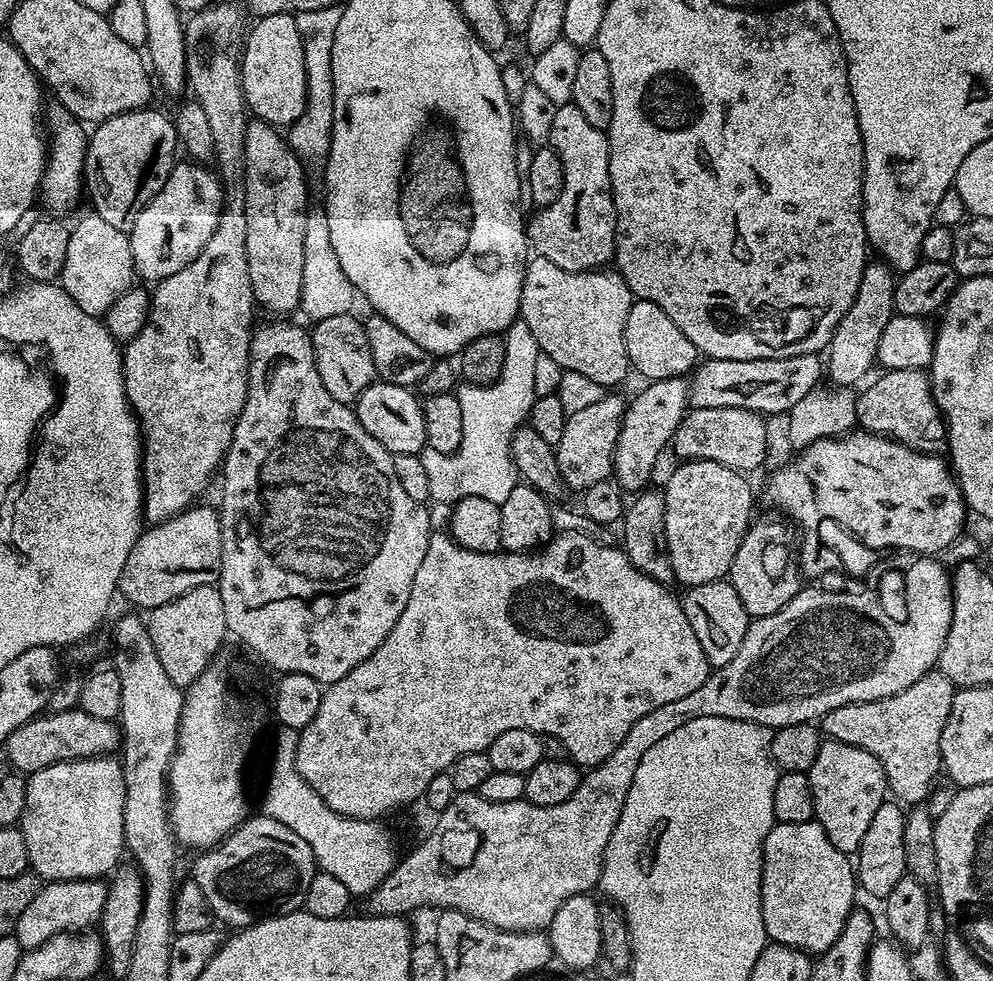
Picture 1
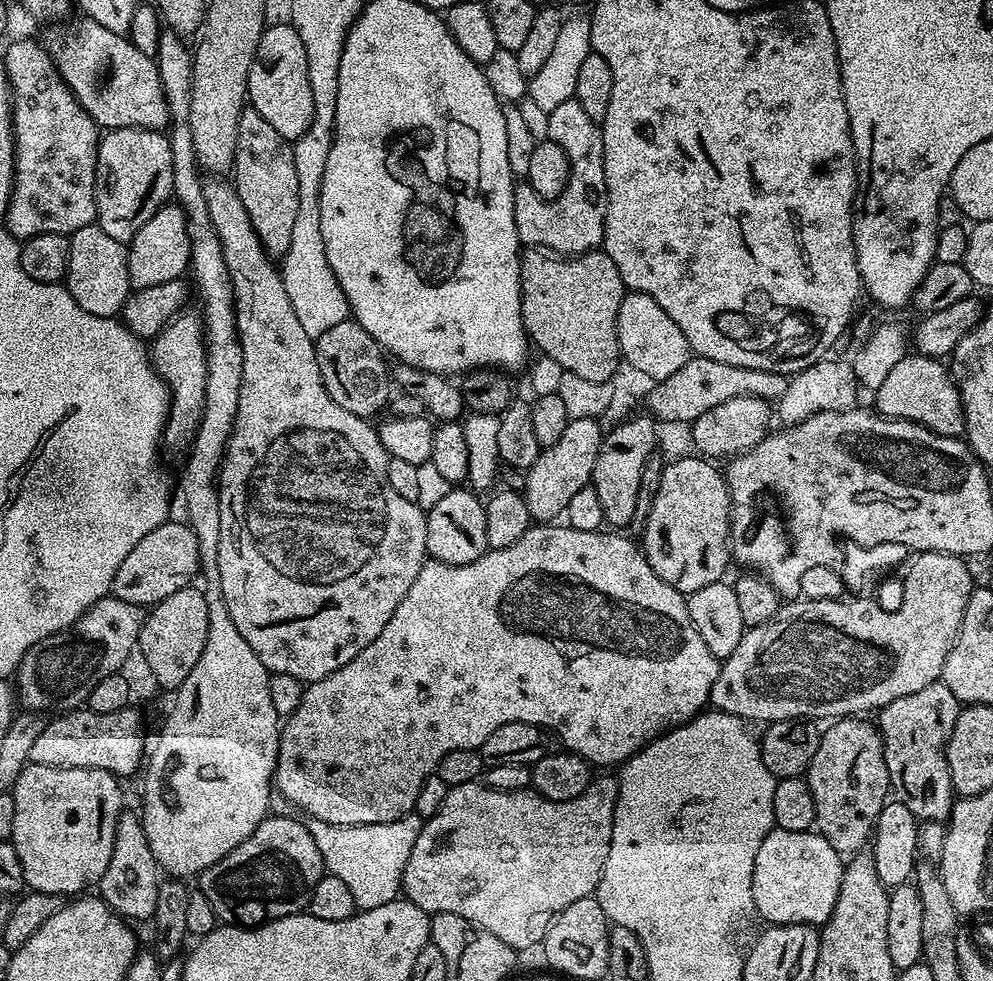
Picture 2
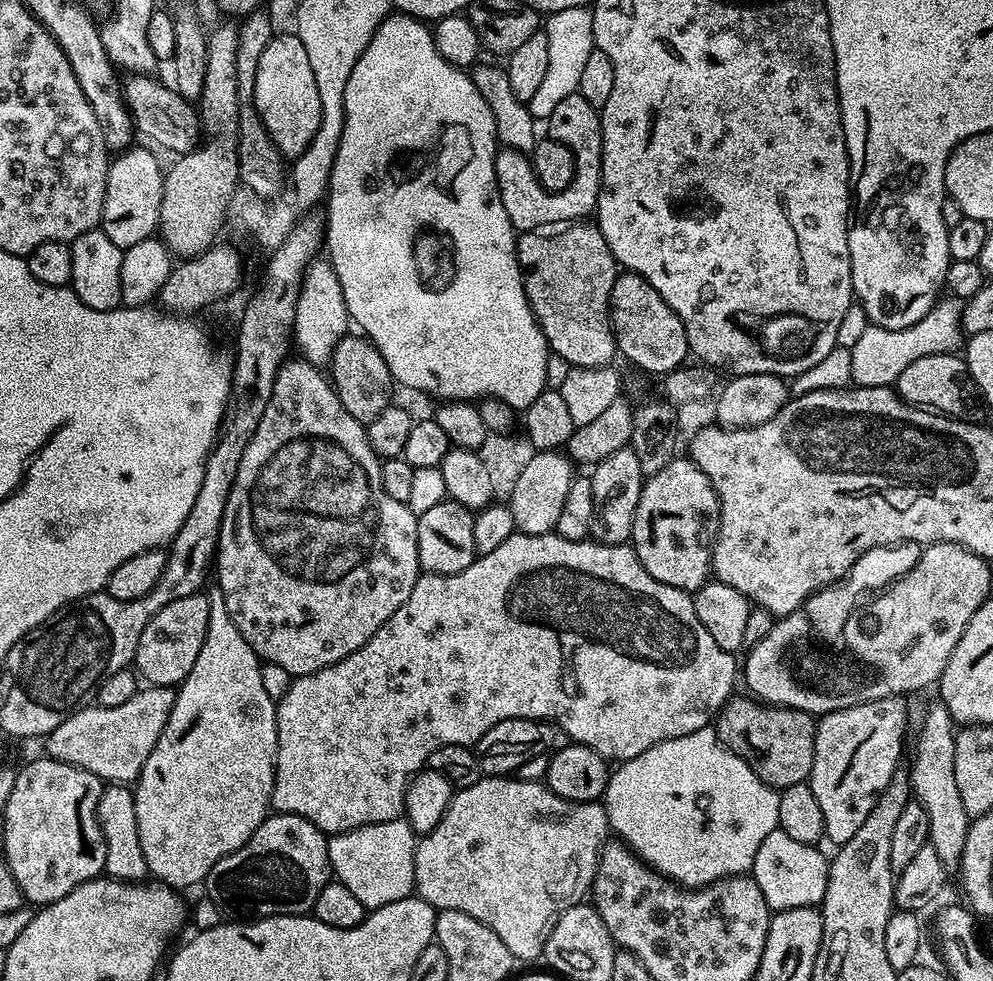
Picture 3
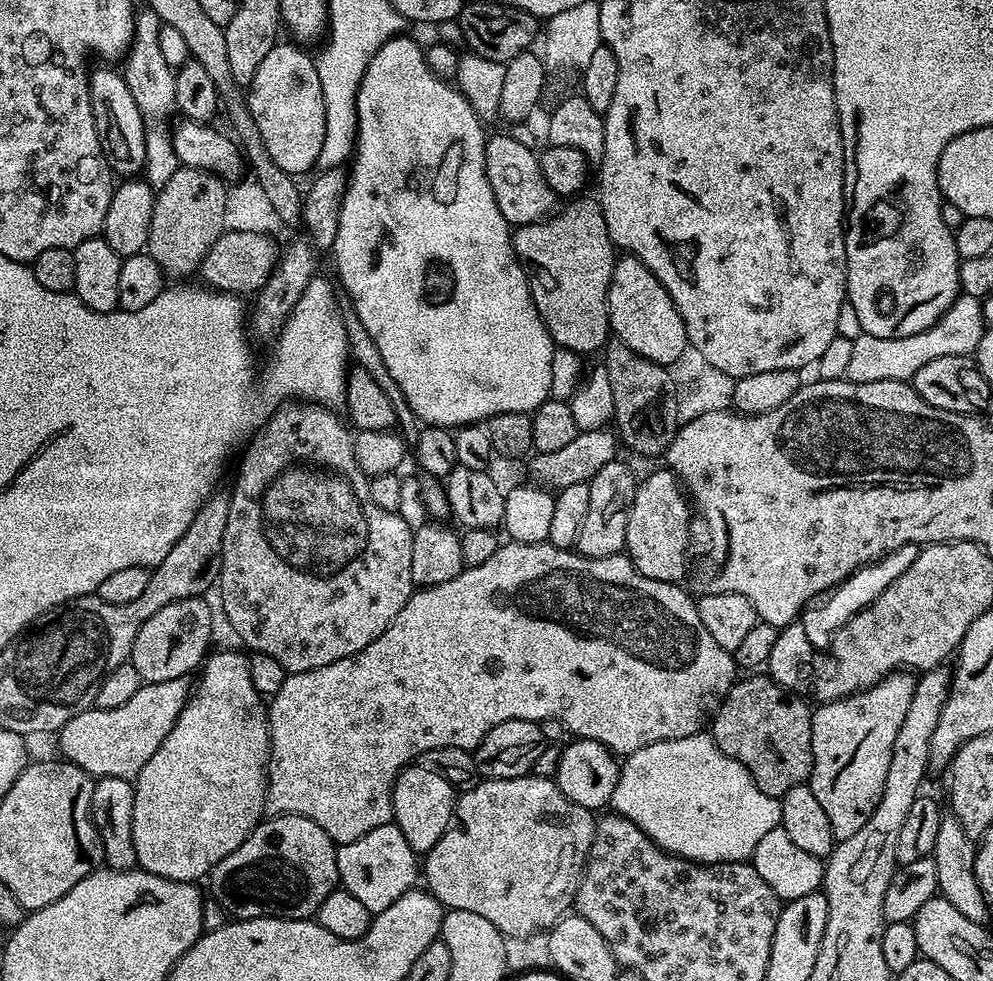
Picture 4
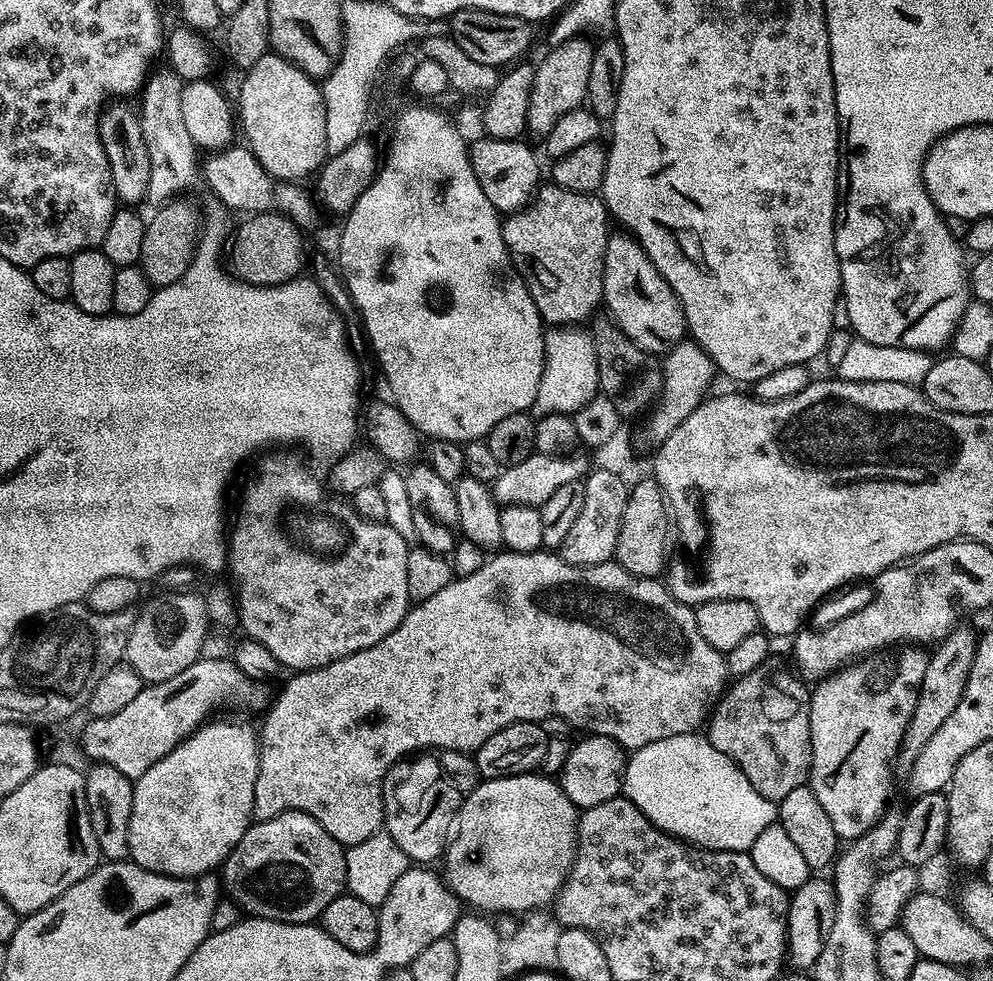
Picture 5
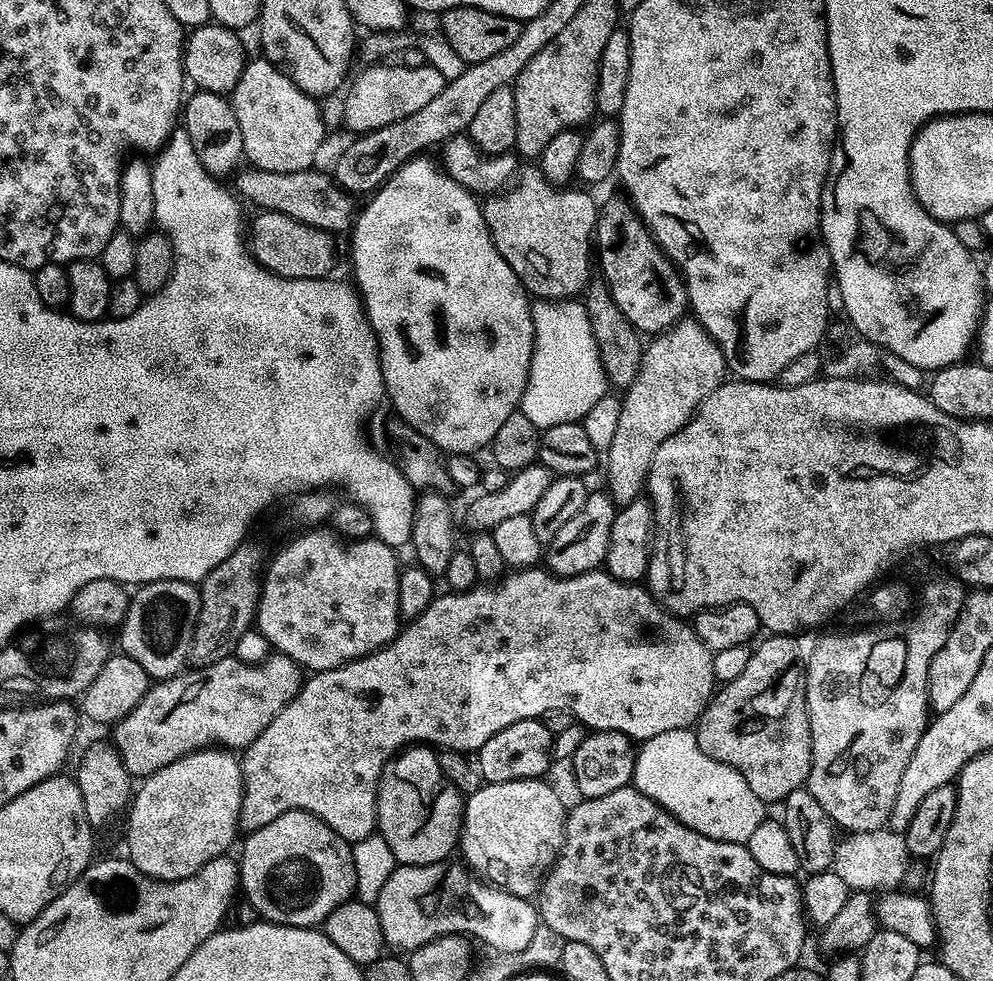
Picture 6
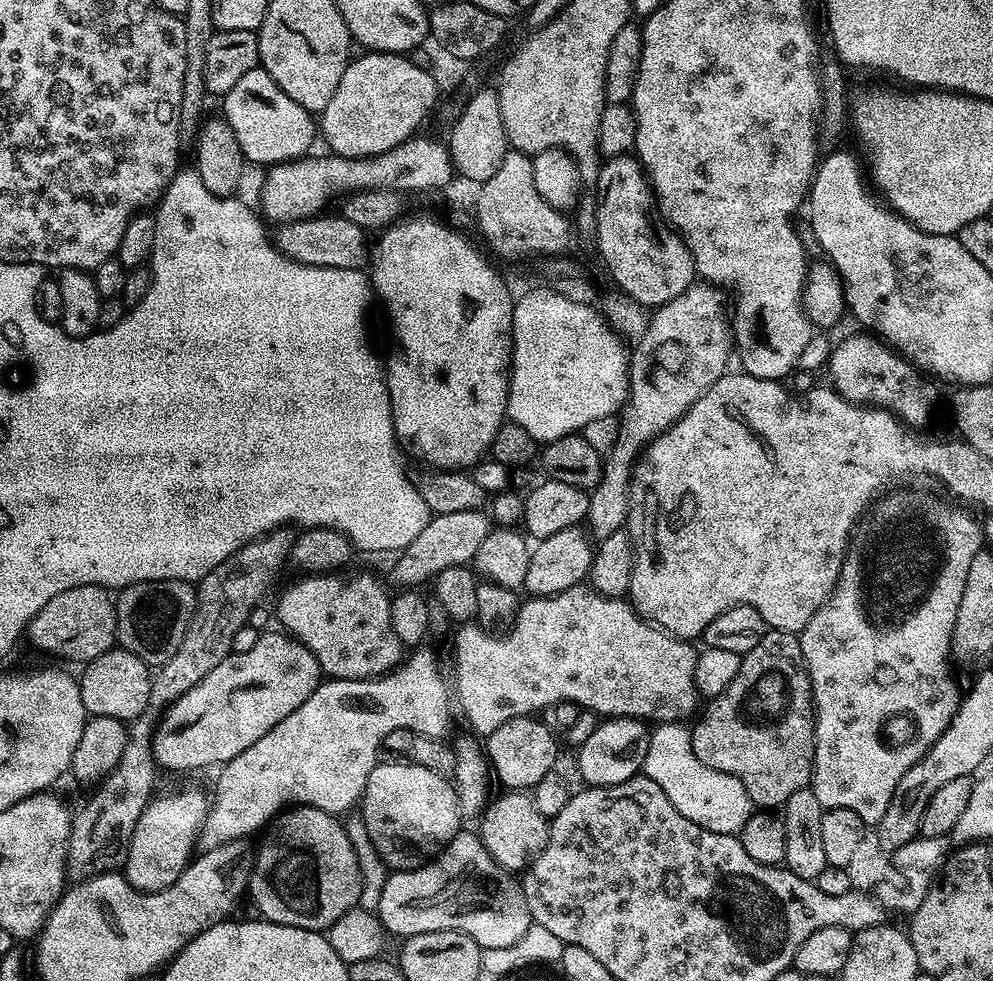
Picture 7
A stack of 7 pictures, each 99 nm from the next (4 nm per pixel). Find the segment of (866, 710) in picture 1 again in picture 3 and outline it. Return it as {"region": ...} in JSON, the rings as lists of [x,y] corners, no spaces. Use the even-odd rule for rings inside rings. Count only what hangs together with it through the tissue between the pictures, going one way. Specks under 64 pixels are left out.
{"region":[[[943,702],[935,703],[924,712],[924,721],[916,736],[916,749],[912,752],[912,768],[907,769],[908,782],[912,785],[912,796],[928,815],[928,843],[938,854],[944,869],[956,870],[959,869],[962,850],[966,846],[970,817],[966,814],[966,806],[962,806],[958,782],[954,782],[954,721]]]}

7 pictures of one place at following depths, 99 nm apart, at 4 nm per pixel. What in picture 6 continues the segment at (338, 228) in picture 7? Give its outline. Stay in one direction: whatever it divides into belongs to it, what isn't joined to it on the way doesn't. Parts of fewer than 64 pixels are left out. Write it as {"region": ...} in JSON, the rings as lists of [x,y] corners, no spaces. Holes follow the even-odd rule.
{"region":[[[260,210],[250,220],[250,251],[266,270],[282,278],[322,280],[336,264],[336,240],[331,232],[298,222],[281,212]]]}

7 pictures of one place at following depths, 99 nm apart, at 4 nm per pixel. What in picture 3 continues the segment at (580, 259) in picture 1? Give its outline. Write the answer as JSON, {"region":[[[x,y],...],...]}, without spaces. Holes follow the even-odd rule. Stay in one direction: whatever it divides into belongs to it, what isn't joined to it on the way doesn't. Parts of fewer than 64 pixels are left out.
{"region":[[[579,91],[570,94],[570,98],[562,98],[546,121],[547,135],[551,139],[562,142],[574,154],[576,173],[570,186],[561,192],[547,192],[538,182],[529,157],[508,147],[501,147],[496,153],[496,181],[502,194],[502,206],[506,206],[506,214],[517,233],[544,230],[551,220],[560,222],[576,222],[588,218],[596,211],[598,194],[600,193],[600,151],[602,150],[602,126],[597,108],[590,106]]]}

